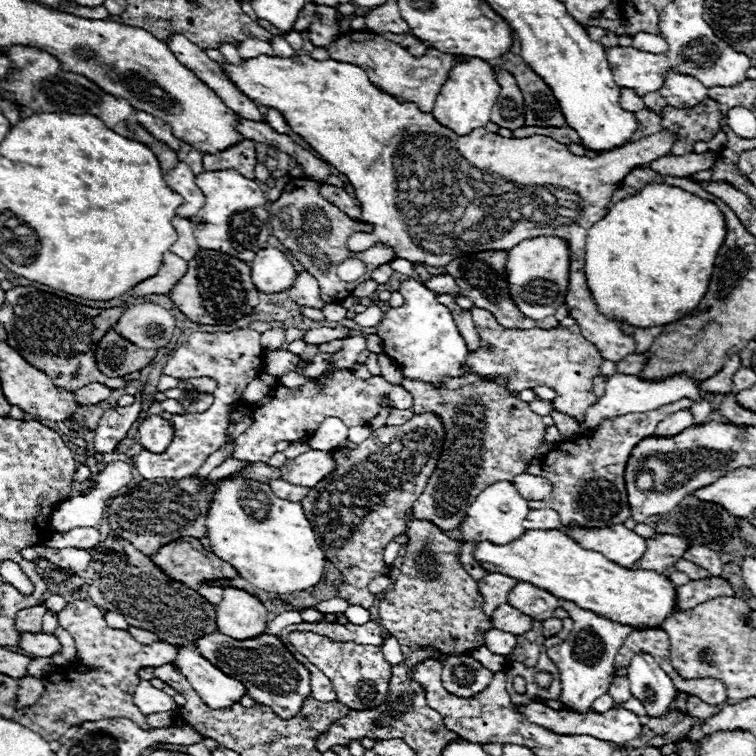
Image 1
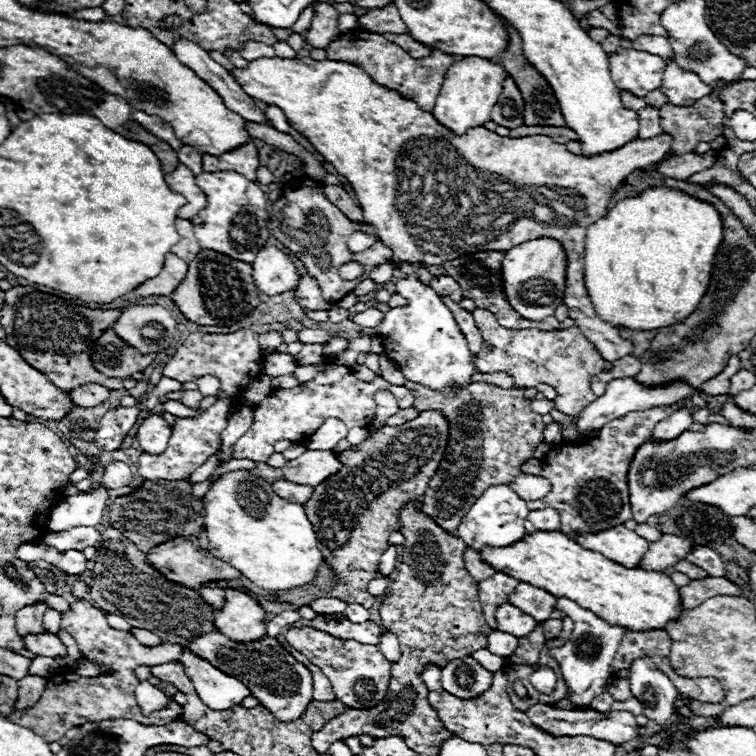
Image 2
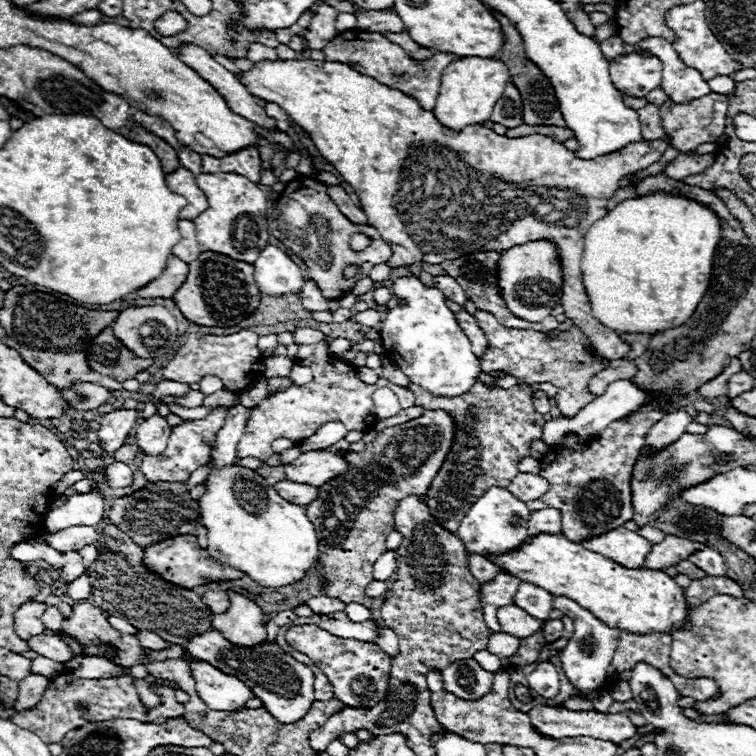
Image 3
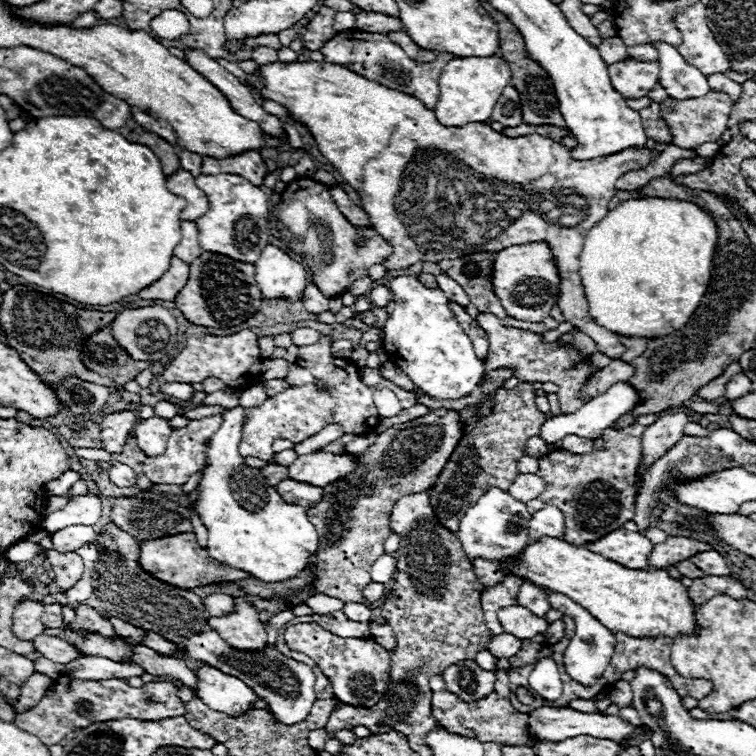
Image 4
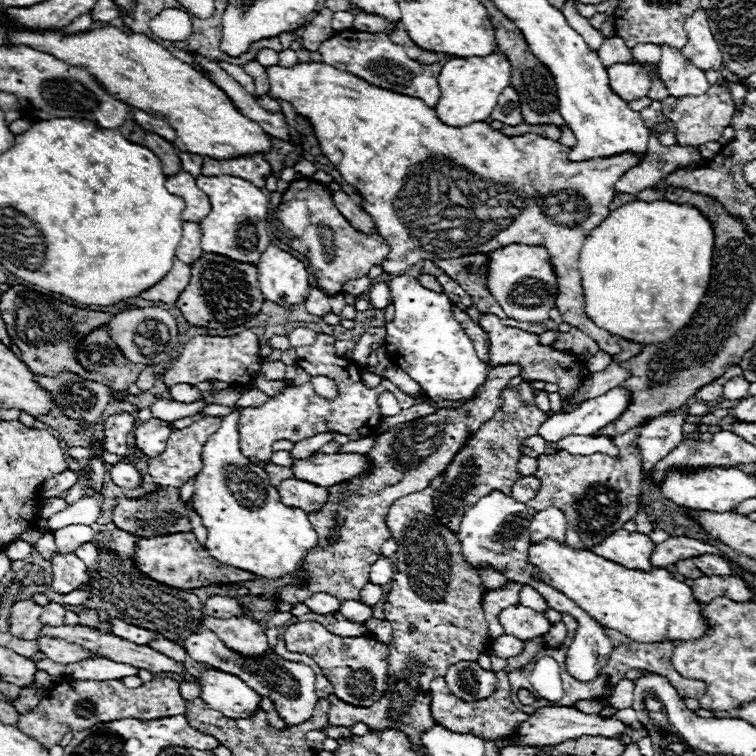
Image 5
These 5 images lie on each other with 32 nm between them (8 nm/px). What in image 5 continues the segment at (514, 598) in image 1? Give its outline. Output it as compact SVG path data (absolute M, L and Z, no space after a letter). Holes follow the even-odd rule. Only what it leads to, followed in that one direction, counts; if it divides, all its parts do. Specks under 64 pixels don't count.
M522 586L522 590L520 590L520 604L526 606L526 608L532 608L536 612L546 612L546 608L548 608L544 598L532 586Z

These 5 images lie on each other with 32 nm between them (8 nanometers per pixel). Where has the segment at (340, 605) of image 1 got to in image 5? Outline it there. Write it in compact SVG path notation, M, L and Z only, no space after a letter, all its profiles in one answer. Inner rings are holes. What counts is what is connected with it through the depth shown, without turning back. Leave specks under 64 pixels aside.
M324 592L312 594L310 598L304 600L304 604L306 604L312 612L320 612L320 614L338 612L338 608L340 608L340 600L334 598L334 596L330 596L330 594L324 594Z

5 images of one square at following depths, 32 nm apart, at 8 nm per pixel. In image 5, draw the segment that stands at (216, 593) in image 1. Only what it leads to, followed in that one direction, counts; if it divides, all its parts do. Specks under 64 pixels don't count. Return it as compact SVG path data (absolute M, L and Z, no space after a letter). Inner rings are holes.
M210 596L204 602L204 612L214 618L230 618L242 614L238 602L234 602L234 598L230 596Z

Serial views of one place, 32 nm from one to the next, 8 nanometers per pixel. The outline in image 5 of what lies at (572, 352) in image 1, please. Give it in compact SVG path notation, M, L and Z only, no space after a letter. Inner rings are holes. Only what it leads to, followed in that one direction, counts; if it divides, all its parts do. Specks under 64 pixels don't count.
M484 314L480 318L480 326L486 330L490 336L490 366L498 364L510 364L510 362L520 362L522 364L522 376L526 380L544 380L544 382L556 382L560 386L560 396L566 400L580 384L582 384L582 372L584 364L570 352L558 352L552 350L550 346L540 346L538 336L518 330L518 328L506 328L500 324L498 316L494 314Z

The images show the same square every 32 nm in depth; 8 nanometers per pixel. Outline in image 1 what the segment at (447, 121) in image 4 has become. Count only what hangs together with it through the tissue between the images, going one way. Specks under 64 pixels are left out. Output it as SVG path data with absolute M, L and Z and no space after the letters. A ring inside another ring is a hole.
M468 58L468 62L458 62L452 66L450 76L446 78L432 116L442 124L448 126L452 132L464 136L474 128L484 128L490 122L492 106L496 104L500 94L500 84L496 80L494 68L482 58Z

